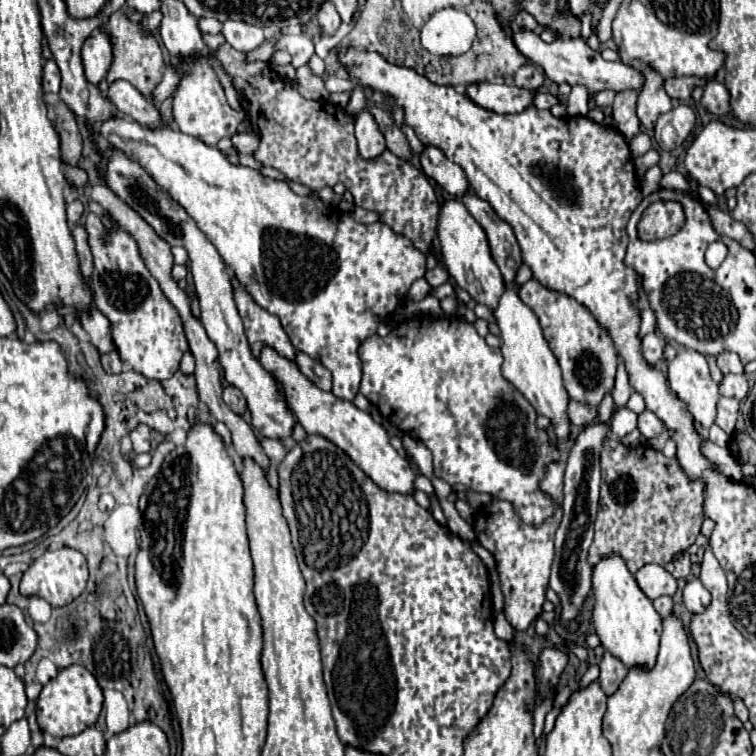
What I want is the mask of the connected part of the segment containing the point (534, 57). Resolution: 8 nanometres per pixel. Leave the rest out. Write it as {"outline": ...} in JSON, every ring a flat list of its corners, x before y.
{"outline":[[503,24,501,28,507,32,507,38,515,44,515,48,529,58,533,64,541,66,545,70,545,76,557,84,567,82,571,86,575,84,583,84,587,86,589,92,599,92,599,90,615,90,621,92,625,88,635,88,641,90,643,88,643,76,631,68,625,66,623,62,605,62,601,58,599,52,591,50,583,38,577,40,555,40,553,44,545,44,533,30,525,30,525,28,511,28,511,24]]}

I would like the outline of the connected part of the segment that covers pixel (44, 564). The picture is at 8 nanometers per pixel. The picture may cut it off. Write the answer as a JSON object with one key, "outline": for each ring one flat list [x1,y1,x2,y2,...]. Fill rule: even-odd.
{"outline":[[73,548,47,550,23,574,21,594,23,596,39,596,39,598,47,600,51,606,65,606,65,604,69,604,81,596,81,592,87,586,87,578,89,578,87,560,81,552,77,552]]}

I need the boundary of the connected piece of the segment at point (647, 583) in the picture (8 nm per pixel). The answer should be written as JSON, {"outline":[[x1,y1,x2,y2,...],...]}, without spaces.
{"outline":[[647,564,637,574,635,580,649,600,659,596,673,596,677,592,677,580,659,564]]}

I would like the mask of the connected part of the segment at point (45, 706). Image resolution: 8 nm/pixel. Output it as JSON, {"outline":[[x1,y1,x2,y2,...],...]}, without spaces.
{"outline":[[73,664,65,670,59,670,59,674,49,684,43,686,37,698,37,724,43,732,49,732,55,738,77,736,97,722,101,708,103,708,103,692,95,676,85,666]]}

